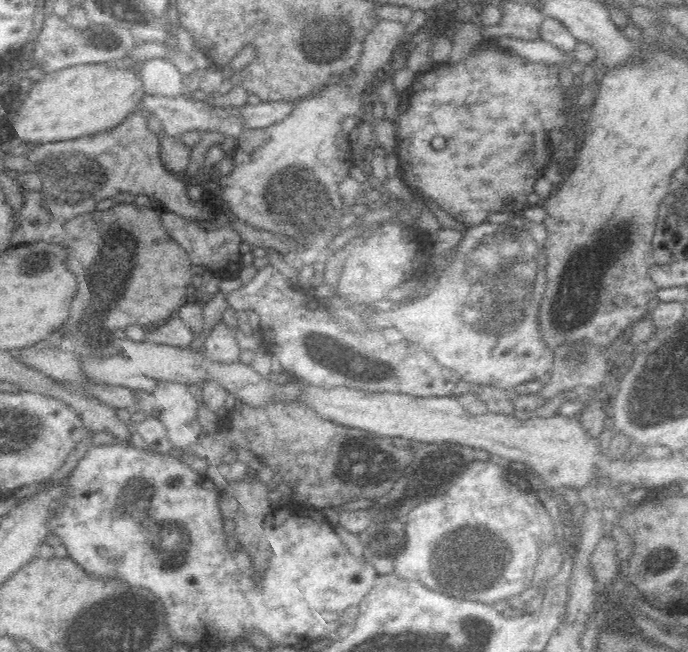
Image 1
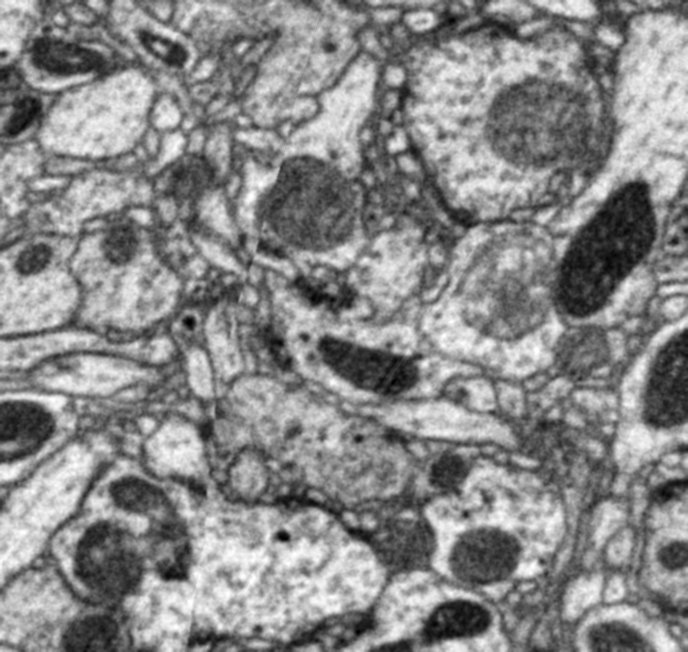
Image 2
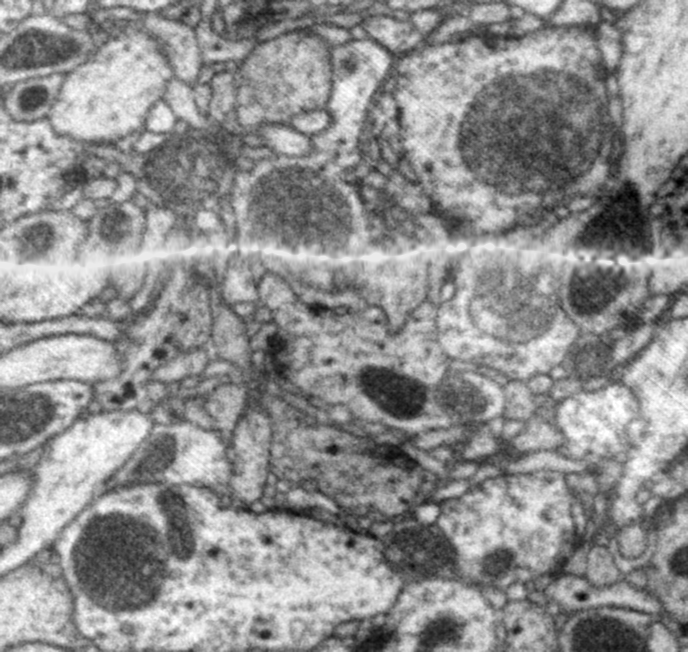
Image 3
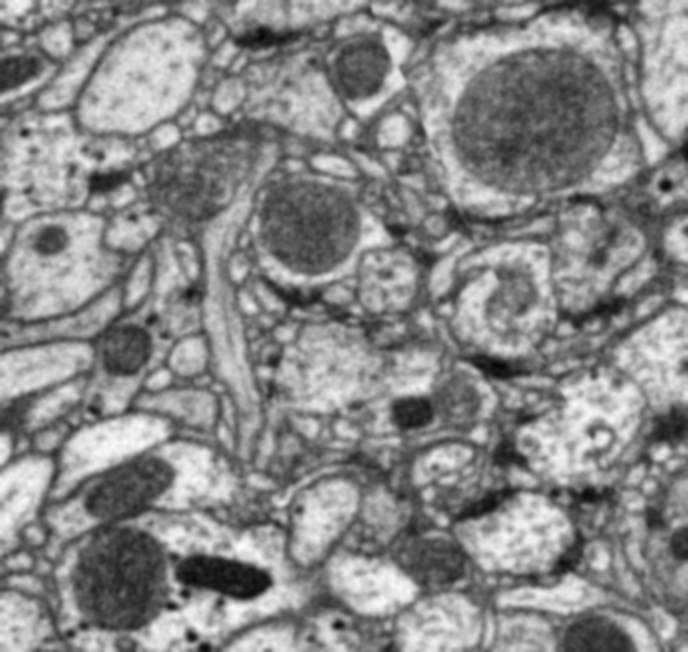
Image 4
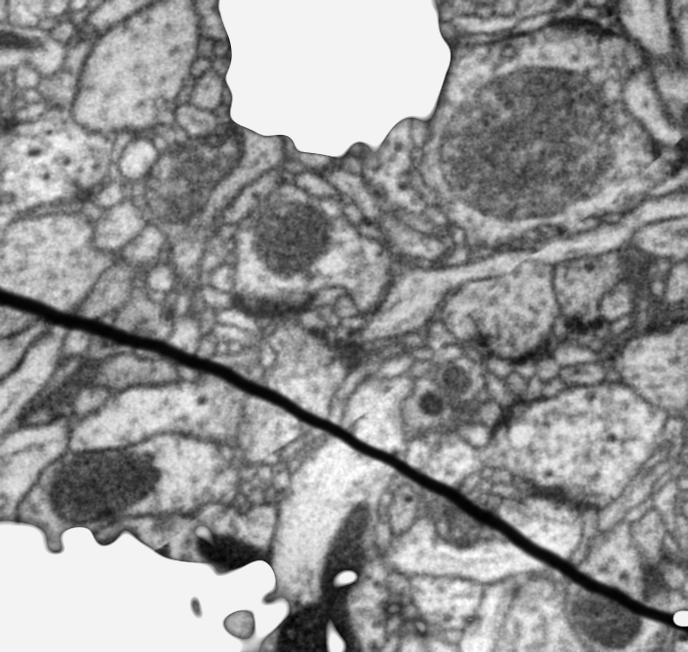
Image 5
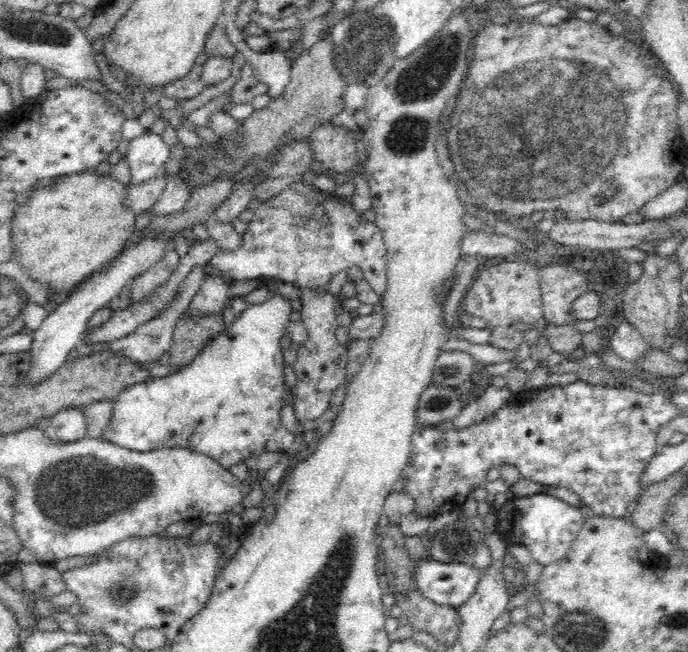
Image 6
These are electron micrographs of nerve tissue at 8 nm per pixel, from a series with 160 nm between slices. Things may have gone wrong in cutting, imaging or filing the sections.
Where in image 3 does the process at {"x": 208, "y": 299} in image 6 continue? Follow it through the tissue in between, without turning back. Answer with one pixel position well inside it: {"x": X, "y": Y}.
{"x": 193, "y": 363}

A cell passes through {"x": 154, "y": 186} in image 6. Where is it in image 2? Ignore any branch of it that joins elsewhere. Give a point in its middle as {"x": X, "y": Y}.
{"x": 125, "y": 287}

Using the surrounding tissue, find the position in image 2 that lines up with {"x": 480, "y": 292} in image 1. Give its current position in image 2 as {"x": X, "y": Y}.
{"x": 487, "y": 290}

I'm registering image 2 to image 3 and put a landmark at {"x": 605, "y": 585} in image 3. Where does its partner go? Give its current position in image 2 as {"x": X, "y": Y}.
{"x": 601, "y": 574}

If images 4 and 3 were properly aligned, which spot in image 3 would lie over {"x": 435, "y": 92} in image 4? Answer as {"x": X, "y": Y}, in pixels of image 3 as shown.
{"x": 433, "y": 101}

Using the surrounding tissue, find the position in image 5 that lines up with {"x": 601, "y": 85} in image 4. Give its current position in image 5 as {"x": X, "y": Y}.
{"x": 593, "y": 106}

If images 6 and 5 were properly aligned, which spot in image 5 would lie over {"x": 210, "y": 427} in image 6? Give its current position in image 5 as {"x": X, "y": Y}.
{"x": 206, "y": 421}

